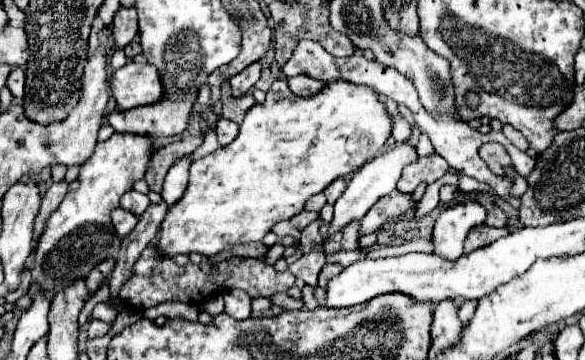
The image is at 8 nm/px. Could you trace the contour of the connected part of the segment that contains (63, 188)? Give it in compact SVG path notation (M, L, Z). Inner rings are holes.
M61 181L61 183L53 183L49 189L47 189L47 193L45 193L45 197L43 197L43 201L41 201L41 209L39 209L39 215L37 215L37 223L35 223L35 229L33 229L33 239L35 239L35 243L37 243L37 235L41 233L41 227L45 227L45 219L51 215L51 211L55 211L57 207L59 207L59 203L61 203L61 199L65 197L65 193L67 193L67 183L65 181Z

